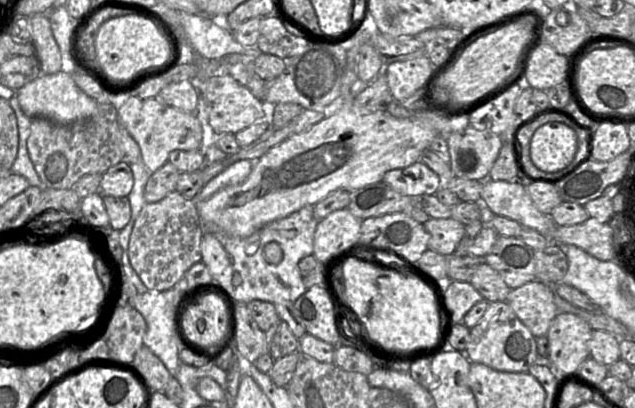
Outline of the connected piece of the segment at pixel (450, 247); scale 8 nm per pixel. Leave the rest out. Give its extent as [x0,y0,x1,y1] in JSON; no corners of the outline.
[424,218,465,257]

